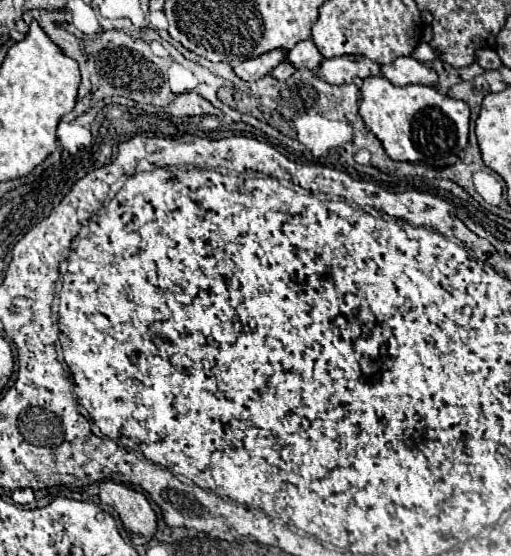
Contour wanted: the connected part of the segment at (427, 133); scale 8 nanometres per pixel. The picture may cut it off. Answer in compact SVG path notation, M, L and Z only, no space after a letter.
M385 76L365 78L359 114L393 160L443 168L455 164L467 146L469 106L437 92L433 86L393 86Z

